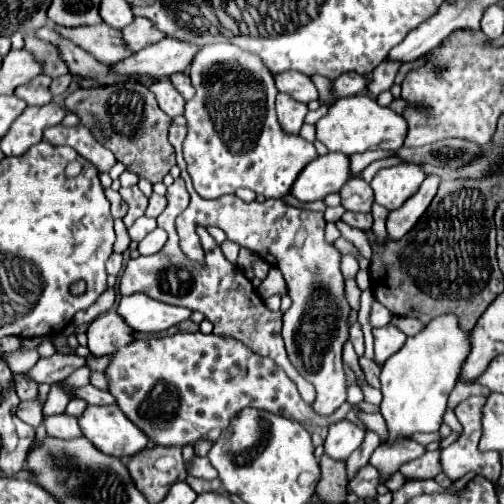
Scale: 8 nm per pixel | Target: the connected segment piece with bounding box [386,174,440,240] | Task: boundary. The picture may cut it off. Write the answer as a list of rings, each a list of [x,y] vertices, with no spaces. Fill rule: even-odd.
[[[434,174],[426,176],[422,188],[418,188],[418,192],[412,198],[408,198],[398,210],[388,214],[386,230],[390,238],[400,240],[418,222],[418,218],[424,214],[424,210],[430,206],[432,198],[436,196],[438,186],[440,186],[440,176]]]

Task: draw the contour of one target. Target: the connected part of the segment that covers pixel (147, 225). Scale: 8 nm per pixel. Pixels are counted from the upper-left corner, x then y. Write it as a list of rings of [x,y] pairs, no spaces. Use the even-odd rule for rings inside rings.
[[[142,216],[142,218],[138,218],[138,220],[134,222],[134,226],[128,228],[128,234],[130,234],[130,238],[132,238],[134,242],[140,242],[140,240],[142,240],[148,232],[152,232],[154,228],[156,228],[156,220]]]

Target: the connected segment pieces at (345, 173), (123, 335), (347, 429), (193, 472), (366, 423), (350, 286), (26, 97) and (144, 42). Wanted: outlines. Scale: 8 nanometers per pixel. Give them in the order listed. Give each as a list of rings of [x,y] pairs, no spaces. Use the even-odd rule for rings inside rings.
[[[328,152],[304,168],[292,188],[292,196],[302,202],[324,200],[324,196],[338,192],[350,176],[350,158],[340,152]]]
[[[112,310],[98,316],[88,326],[88,350],[92,356],[114,354],[124,344],[132,342],[132,328]]]
[[[340,420],[328,428],[328,436],[324,442],[324,452],[338,462],[346,462],[348,456],[362,444],[364,430],[352,422]]]
[[[196,456],[194,462],[186,466],[186,470],[188,470],[190,476],[198,476],[198,478],[204,478],[204,480],[214,480],[214,478],[218,478],[218,472],[212,468],[212,464],[210,464],[208,458],[198,458],[198,456]]]
[[[360,412],[360,414],[358,414],[358,420],[360,420],[360,424],[364,426],[366,432],[376,432],[382,442],[388,440],[388,428],[386,428],[384,418],[382,418],[380,414],[366,414],[366,412]]]
[[[348,278],[346,280],[346,298],[348,298],[352,310],[358,311],[358,308],[360,308],[360,295],[361,290],[358,284],[356,284],[356,280],[354,278]]]
[[[40,74],[32,82],[28,82],[24,86],[18,86],[14,94],[18,98],[22,98],[28,106],[44,106],[44,104],[48,104],[52,100],[52,96],[50,96],[50,82],[52,82],[50,76]]]
[[[134,18],[134,22],[128,28],[122,28],[122,34],[132,52],[148,48],[164,38],[164,32],[154,28],[154,24],[146,18]]]

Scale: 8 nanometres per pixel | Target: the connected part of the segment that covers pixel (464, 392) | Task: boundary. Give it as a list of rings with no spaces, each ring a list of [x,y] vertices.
[[[458,382],[456,384],[456,388],[454,388],[454,392],[450,394],[450,400],[448,400],[448,408],[456,408],[462,400],[466,400],[466,398],[470,398],[470,396],[474,396],[474,394],[480,394],[480,396],[488,396],[490,394],[490,390],[488,388],[484,388],[482,384],[478,384],[478,382]]]

